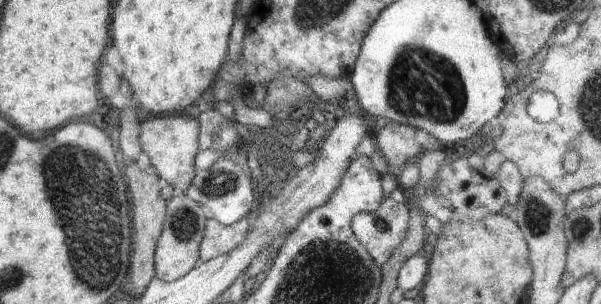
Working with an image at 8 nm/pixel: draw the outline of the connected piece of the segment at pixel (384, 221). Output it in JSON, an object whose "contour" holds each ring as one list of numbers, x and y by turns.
{"contour":[[392,197,371,213,358,213,352,217,351,229,374,262,381,267,406,238,411,215,408,202,399,203]]}

